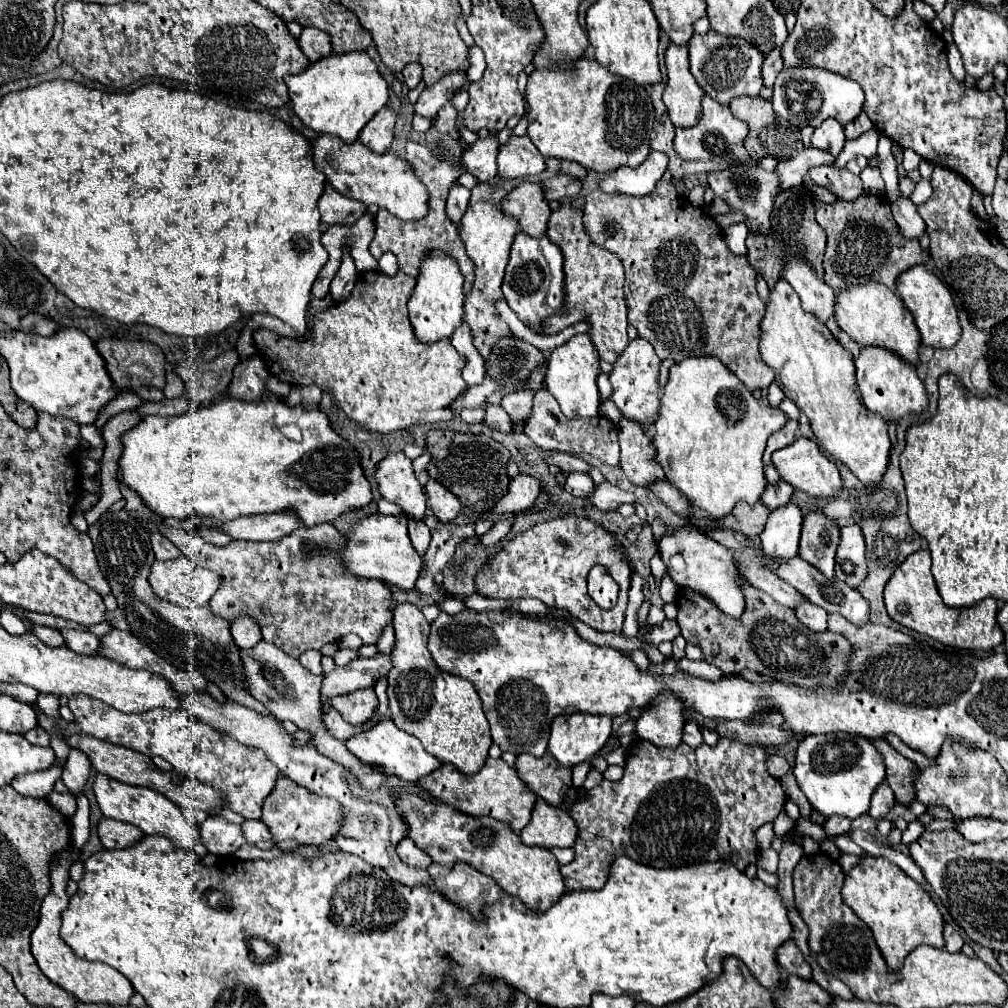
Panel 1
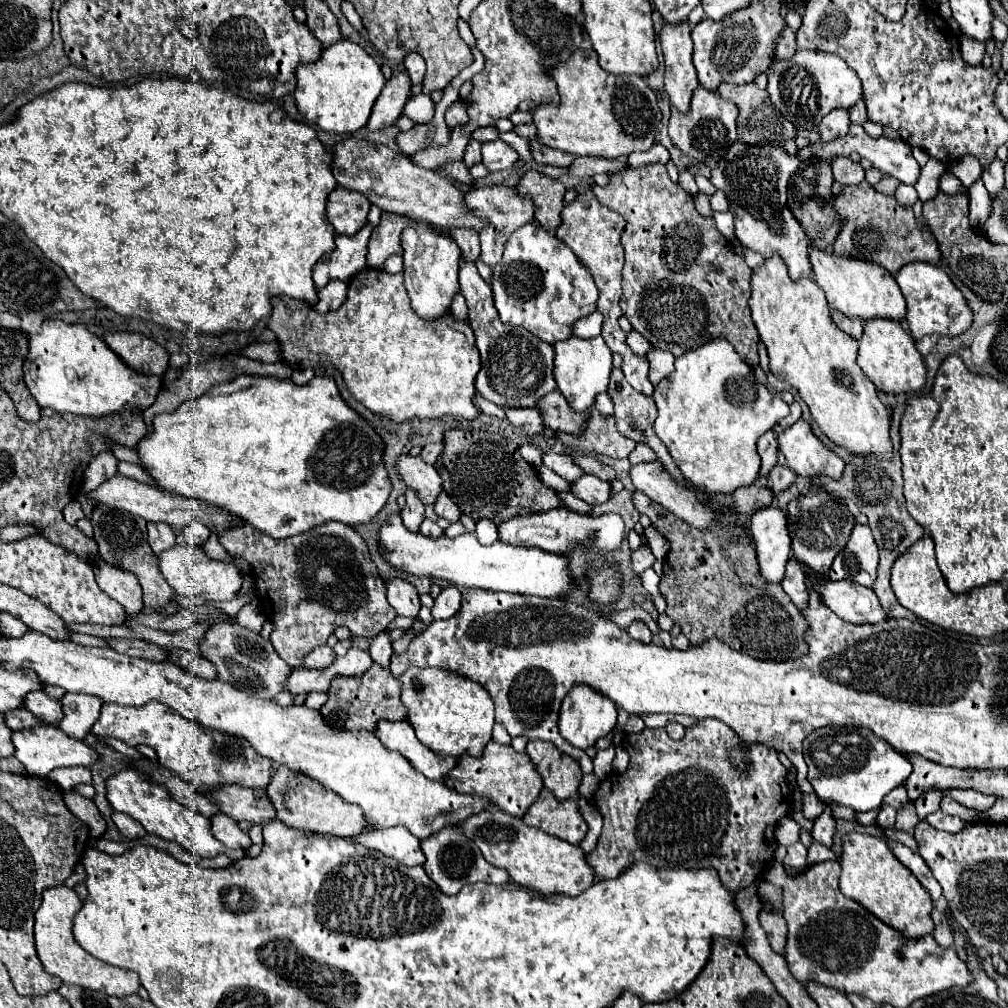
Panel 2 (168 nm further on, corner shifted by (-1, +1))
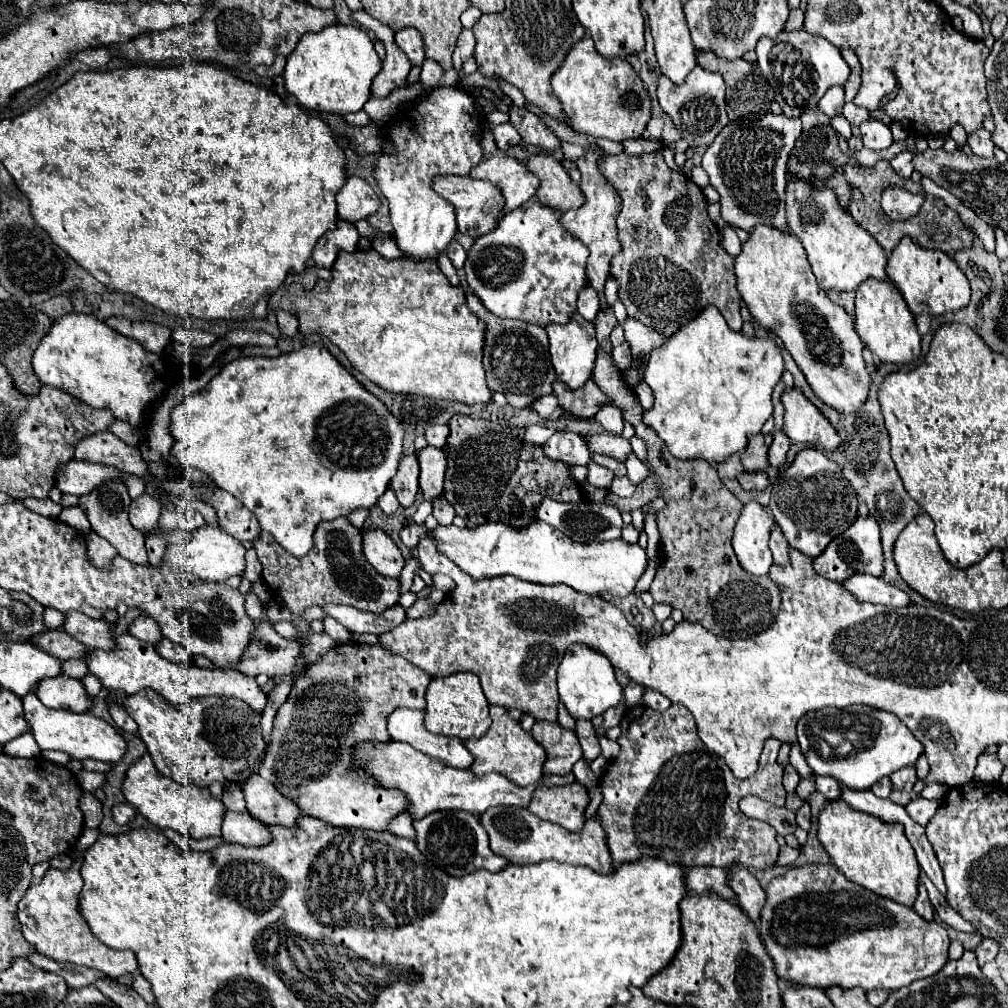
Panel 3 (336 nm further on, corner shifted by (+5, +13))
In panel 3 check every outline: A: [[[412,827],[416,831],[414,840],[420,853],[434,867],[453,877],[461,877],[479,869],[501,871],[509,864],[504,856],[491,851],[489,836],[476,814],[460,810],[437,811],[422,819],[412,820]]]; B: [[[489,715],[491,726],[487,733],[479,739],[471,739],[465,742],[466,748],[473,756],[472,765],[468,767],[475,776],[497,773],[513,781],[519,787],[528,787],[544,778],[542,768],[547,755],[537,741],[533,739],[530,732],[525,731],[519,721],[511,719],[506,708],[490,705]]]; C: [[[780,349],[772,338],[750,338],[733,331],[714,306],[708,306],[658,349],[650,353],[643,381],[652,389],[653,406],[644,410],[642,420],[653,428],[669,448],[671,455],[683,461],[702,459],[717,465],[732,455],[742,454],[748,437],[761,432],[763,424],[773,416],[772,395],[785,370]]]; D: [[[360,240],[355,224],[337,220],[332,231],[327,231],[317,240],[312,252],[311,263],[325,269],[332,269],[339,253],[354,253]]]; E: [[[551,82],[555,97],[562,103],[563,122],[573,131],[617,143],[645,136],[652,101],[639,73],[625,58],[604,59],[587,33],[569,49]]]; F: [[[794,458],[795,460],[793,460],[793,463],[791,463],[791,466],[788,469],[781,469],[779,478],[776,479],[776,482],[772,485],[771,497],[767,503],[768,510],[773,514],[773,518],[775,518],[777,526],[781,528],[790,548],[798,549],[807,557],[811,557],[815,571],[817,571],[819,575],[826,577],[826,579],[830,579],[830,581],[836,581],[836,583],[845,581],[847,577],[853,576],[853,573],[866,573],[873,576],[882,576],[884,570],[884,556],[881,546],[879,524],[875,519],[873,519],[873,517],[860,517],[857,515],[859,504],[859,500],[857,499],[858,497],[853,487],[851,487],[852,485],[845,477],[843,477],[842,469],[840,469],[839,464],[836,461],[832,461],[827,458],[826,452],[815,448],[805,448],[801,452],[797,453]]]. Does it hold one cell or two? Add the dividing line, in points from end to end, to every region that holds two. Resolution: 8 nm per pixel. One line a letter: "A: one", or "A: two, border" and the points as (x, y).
A: one
B: one
C: one
D: one
E: one
F: two, border (858, 516), (835, 538), (812, 559)

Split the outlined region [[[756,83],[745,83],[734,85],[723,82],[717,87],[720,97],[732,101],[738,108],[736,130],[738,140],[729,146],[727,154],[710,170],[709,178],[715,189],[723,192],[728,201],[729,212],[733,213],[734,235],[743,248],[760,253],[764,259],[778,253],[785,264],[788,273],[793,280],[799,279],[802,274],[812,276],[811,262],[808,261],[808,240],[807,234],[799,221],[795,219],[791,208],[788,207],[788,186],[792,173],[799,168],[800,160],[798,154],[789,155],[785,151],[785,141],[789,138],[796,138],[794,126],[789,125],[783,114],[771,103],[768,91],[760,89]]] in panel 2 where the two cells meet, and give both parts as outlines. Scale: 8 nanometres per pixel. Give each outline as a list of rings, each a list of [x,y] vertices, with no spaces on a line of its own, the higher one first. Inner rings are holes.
[[[723,82],[717,87],[720,97],[732,101],[738,108],[736,130],[738,140],[749,145],[768,145],[769,143],[784,145],[789,138],[796,138],[794,126],[789,125],[783,114],[771,103],[768,91],[760,89],[756,83],[734,85]]]
[[[736,140],[709,174],[715,189],[723,192],[728,201],[729,212],[735,218],[734,235],[739,243],[743,248],[760,253],[764,259],[778,253],[793,280],[802,274],[812,276],[811,262],[808,261],[809,238],[788,207],[789,179],[799,164],[798,154],[789,155],[783,145],[749,145]]]

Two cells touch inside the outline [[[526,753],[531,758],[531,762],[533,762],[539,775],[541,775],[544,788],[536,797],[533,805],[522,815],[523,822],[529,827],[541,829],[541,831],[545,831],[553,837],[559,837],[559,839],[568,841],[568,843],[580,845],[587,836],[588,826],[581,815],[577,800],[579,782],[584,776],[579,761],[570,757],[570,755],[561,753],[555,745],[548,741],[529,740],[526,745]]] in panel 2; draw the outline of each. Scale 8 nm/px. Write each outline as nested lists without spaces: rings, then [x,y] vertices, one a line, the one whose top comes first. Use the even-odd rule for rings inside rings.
[[[529,740],[526,745],[526,753],[529,755],[529,758],[531,758],[531,762],[533,762],[539,775],[541,775],[544,788],[551,791],[556,799],[570,800],[578,797],[579,782],[581,782],[584,775],[577,759],[574,759],[565,753],[561,753],[555,745],[548,741],[541,740]]]
[[[547,788],[539,793],[533,805],[522,815],[522,820],[529,827],[536,827],[574,845],[580,845],[588,832],[577,798],[556,799]]]

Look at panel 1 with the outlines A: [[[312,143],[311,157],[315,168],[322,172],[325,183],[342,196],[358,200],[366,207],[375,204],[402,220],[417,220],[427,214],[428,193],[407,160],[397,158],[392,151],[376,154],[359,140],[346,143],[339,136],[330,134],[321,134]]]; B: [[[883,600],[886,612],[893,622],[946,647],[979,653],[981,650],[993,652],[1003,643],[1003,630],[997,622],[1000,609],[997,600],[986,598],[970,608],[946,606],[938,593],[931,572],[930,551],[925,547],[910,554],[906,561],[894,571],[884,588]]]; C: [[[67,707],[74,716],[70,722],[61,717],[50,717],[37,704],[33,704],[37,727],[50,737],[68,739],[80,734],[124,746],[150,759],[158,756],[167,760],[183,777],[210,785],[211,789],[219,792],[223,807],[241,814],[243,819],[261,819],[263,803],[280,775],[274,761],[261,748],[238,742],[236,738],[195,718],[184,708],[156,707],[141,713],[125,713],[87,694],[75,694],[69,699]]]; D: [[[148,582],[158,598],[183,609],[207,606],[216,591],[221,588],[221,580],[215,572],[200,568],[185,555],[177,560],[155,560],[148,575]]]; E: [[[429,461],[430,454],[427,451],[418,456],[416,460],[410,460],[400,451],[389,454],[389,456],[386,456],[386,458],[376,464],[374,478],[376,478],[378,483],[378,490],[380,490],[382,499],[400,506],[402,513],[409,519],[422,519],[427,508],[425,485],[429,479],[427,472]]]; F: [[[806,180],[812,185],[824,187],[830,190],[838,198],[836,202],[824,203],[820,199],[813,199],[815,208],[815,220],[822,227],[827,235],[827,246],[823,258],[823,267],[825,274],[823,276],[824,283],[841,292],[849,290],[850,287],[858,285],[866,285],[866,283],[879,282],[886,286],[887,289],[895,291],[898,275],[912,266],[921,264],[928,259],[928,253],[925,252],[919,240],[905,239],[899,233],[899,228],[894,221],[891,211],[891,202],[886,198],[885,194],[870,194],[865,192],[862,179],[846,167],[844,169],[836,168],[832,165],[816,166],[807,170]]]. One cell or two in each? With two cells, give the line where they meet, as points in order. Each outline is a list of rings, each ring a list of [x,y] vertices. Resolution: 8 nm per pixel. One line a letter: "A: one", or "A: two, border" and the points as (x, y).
A: one
B: one
C: one
D: one
E: two, border (412, 460), (413, 473), (424, 487)
F: two, border (865, 192), (851, 200), (838, 198)

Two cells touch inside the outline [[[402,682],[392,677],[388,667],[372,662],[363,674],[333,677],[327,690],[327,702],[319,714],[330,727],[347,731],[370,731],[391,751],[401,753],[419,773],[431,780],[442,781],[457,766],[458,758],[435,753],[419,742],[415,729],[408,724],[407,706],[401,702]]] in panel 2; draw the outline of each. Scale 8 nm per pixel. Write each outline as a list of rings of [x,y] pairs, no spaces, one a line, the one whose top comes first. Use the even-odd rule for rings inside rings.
[[[372,662],[363,674],[333,677],[327,690],[327,702],[319,714],[330,727],[347,731],[370,731],[377,729],[378,721],[408,720],[407,706],[401,702],[402,682],[392,677],[388,667]]]
[[[408,720],[378,721],[375,736],[391,751],[401,753],[419,773],[431,780],[442,781],[457,766],[458,758],[435,753],[419,742]]]

